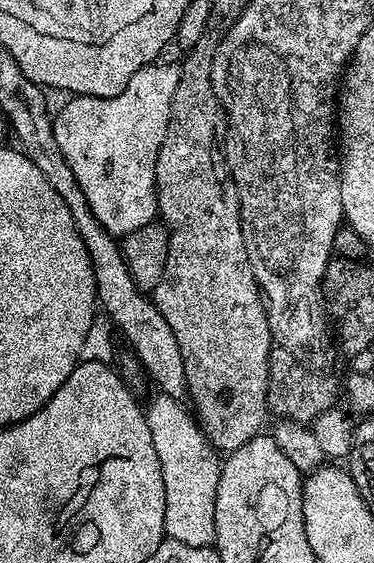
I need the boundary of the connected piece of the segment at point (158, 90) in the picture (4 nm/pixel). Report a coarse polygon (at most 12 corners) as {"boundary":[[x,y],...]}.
{"boundary":[[181,65],[52,122],[86,202],[115,236],[150,226]]}

